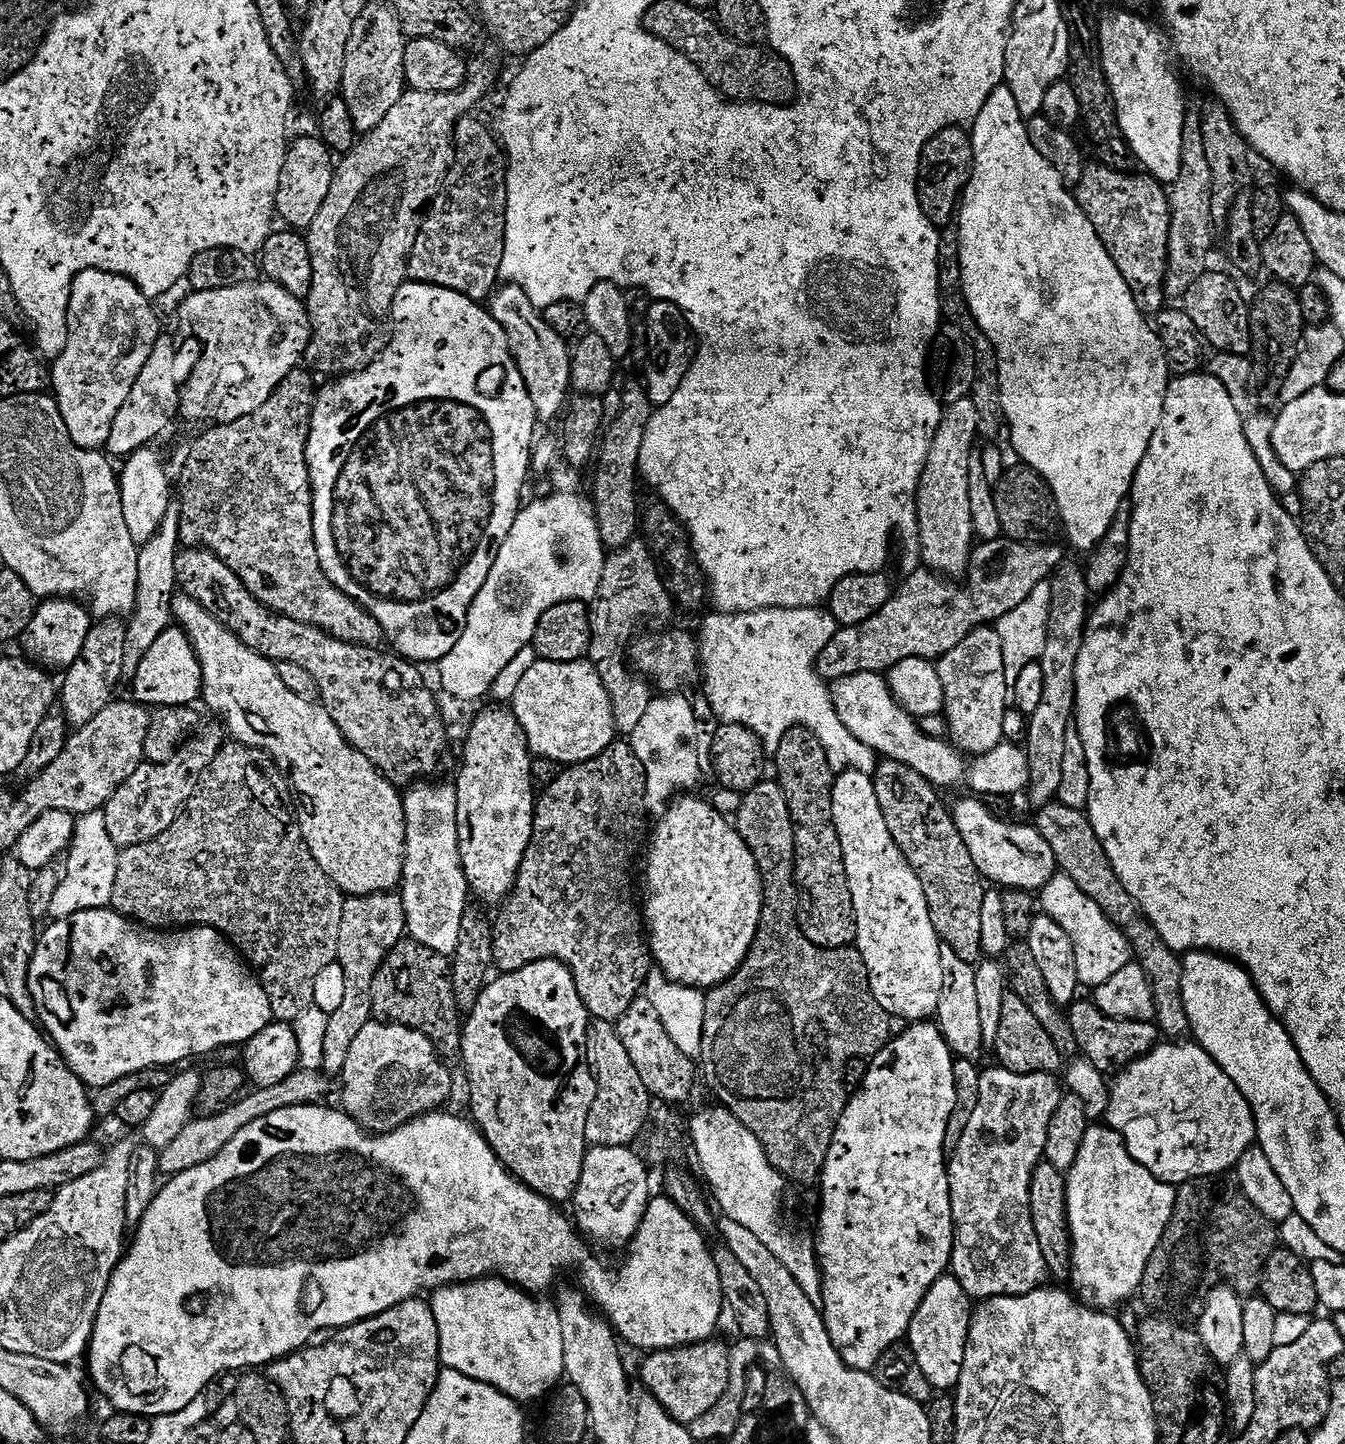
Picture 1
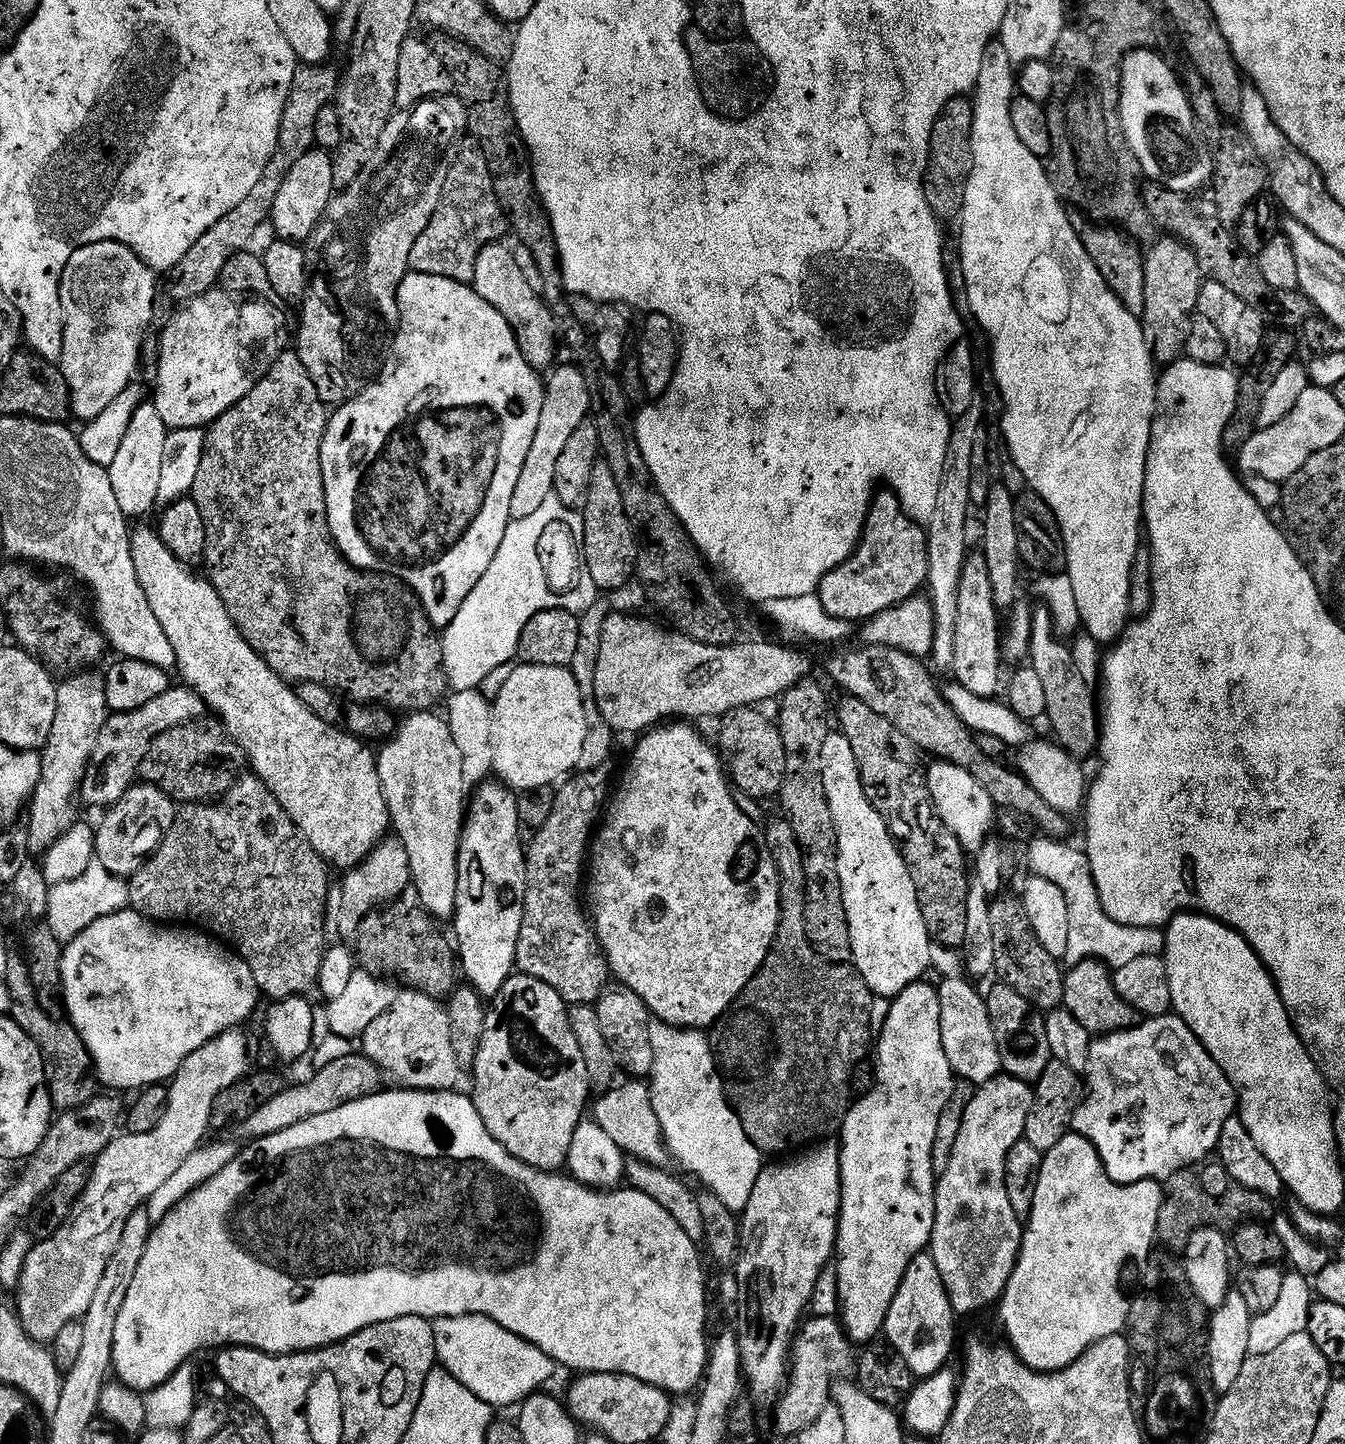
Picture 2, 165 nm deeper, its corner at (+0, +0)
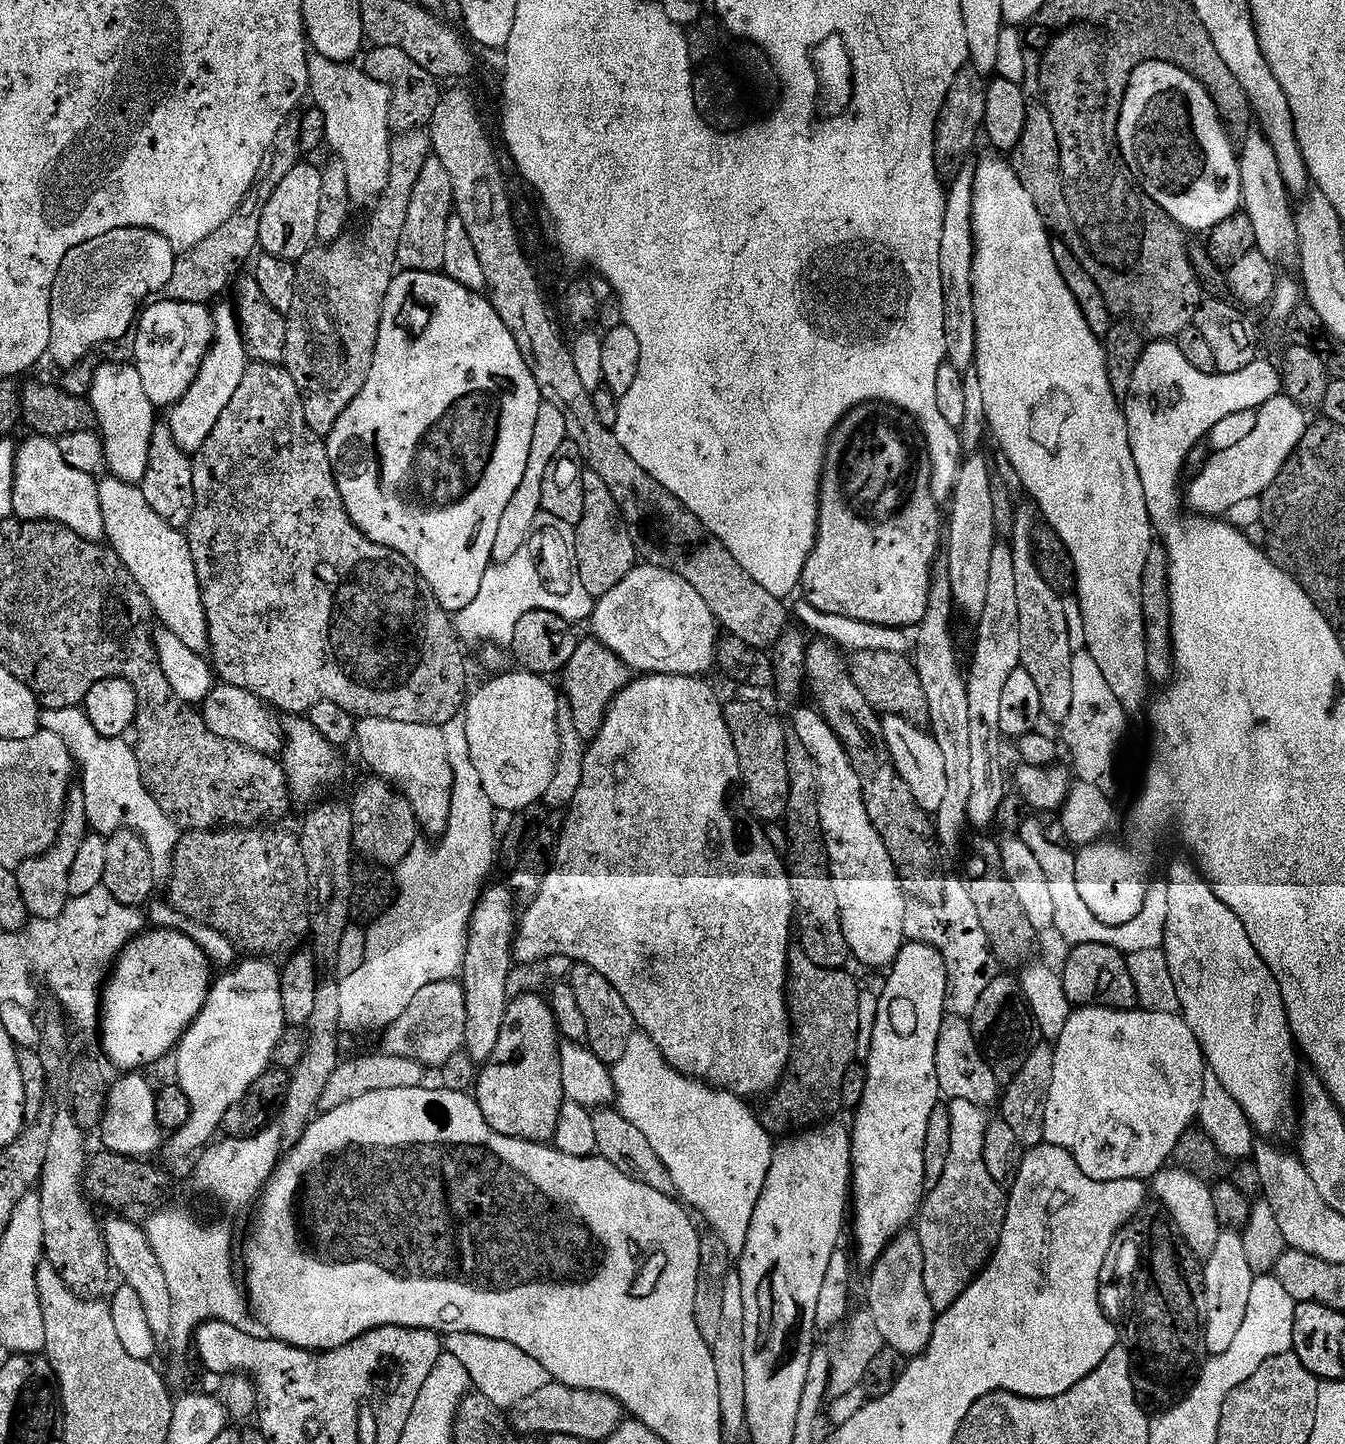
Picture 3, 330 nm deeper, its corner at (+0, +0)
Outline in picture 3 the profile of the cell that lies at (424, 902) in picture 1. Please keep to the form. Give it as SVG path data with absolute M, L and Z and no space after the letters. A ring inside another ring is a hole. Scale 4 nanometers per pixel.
M363 717L356 726L355 743L379 779L388 781L410 802L416 823L432 835L443 836L452 813L452 767L446 754L443 727L435 724L390 722L386 718Z

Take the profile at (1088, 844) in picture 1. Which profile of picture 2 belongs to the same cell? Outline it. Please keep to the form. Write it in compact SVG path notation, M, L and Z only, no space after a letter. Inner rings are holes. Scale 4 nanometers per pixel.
M862 646L858 652L840 652L828 660L828 676L834 683L845 688L847 695L858 698L874 710L874 714L882 714L886 722L894 722L906 738L915 744L921 753L929 752L937 761L953 764L966 770L990 794L997 809L1009 808L1028 820L1033 820L1048 838L1067 837L1069 817L1063 816L1054 806L1042 799L1042 794L1026 782L1019 772L1011 767L1003 768L999 759L984 756L978 750L974 733L954 714L954 710L944 699L944 693L938 687L933 669L921 657L902 654L902 650L894 650L886 646Z

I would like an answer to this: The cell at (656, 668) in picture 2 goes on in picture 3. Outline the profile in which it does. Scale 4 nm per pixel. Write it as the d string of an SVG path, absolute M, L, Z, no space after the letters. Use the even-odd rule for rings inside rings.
M581 639L574 650L574 658L564 667L564 692L566 704L572 707L572 724L587 738L595 738L604 725L604 715L612 704L612 699L634 679L633 669L619 656L606 647L601 640Z

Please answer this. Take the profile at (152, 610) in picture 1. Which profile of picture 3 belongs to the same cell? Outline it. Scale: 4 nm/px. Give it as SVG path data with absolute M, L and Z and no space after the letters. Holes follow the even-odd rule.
M231 303L224 304L215 309L215 340L205 354L200 368L200 375L193 383L189 392L182 397L171 409L168 423L171 433L180 449L189 454L200 452L206 438L213 433L226 406L238 394L238 386L242 386L242 378L248 373L250 357L248 348L244 345L244 334L240 331L240 321Z

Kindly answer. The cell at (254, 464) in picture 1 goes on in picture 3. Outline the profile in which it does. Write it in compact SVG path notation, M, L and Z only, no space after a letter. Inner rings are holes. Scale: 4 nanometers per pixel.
M253 363L242 378L242 386L238 386L238 394L234 394L230 406L223 410L213 433L206 438L200 452L195 453L192 462L196 513L188 523L186 535L202 590L204 613L208 618L210 660L215 675L223 683L250 690L250 694L284 714L311 713L318 702L325 700L360 718L369 716L386 718L390 722L437 726L449 724L465 711L470 696L465 645L453 617L440 605L426 578L422 578L422 574L405 556L386 546L378 546L378 542L366 538L366 534L362 534L352 521L336 485L327 443L307 424L303 402L304 398L287 368L279 364Z

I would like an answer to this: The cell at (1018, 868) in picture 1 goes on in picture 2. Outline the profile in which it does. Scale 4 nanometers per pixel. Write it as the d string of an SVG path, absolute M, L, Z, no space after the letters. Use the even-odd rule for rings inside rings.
M932 762L932 765L927 765L926 779L932 795L932 804L940 815L940 821L956 835L965 853L978 853L985 841L993 835L992 823L998 815L998 809L990 794L982 790L982 786L971 774L953 764Z

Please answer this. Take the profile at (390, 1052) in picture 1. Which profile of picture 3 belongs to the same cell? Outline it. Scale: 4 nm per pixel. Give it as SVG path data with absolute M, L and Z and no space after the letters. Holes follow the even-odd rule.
M443 980L418 990L414 1002L406 1006L398 1018L383 1033L382 1050L398 1058L412 1058L425 1069L440 1070L455 1055L462 1052L466 1038L466 994L463 983Z

